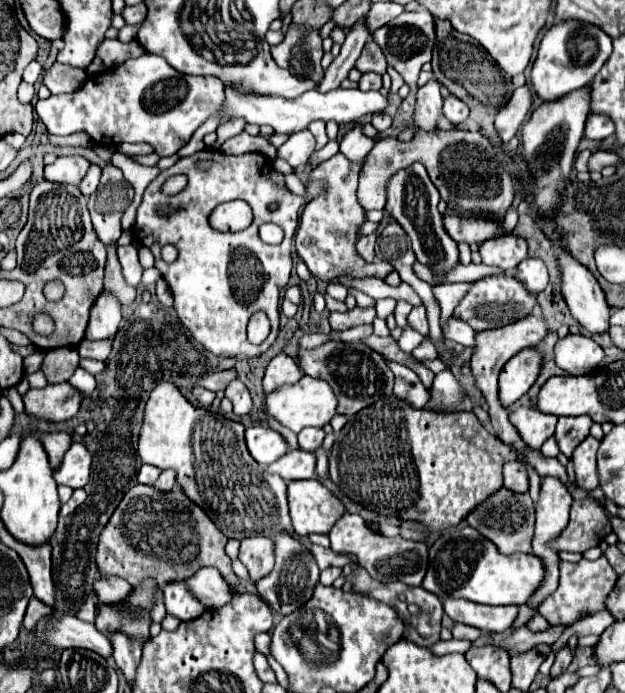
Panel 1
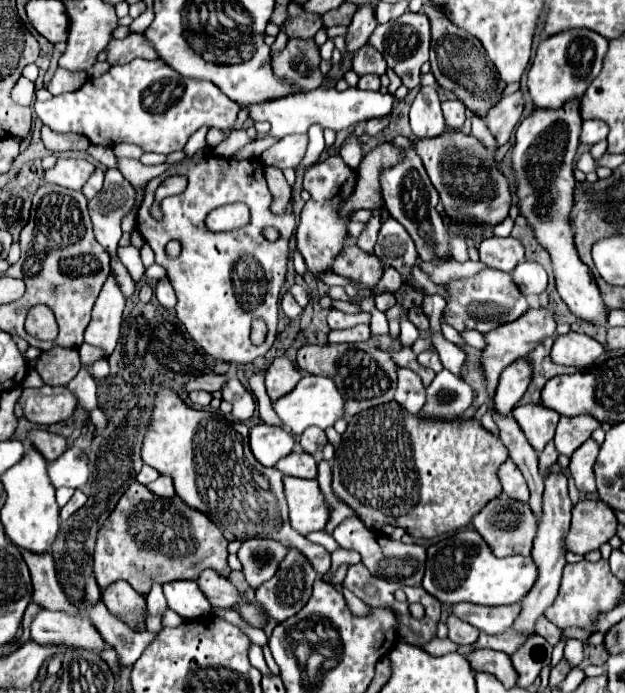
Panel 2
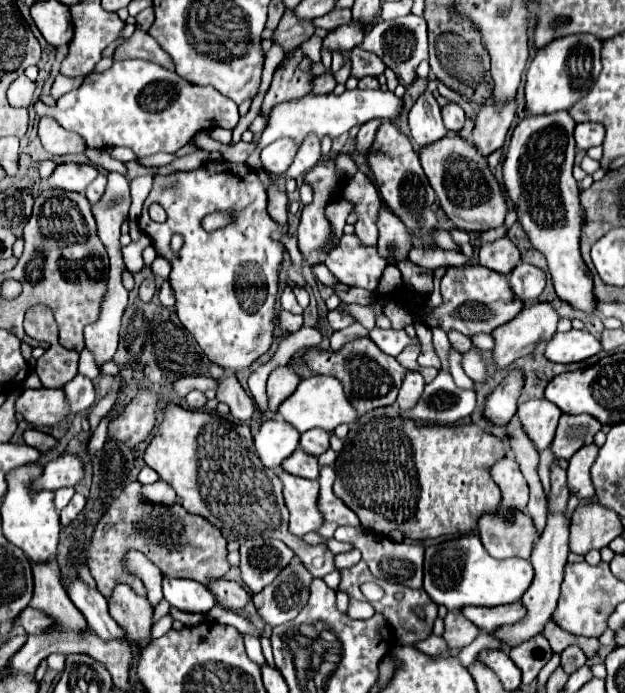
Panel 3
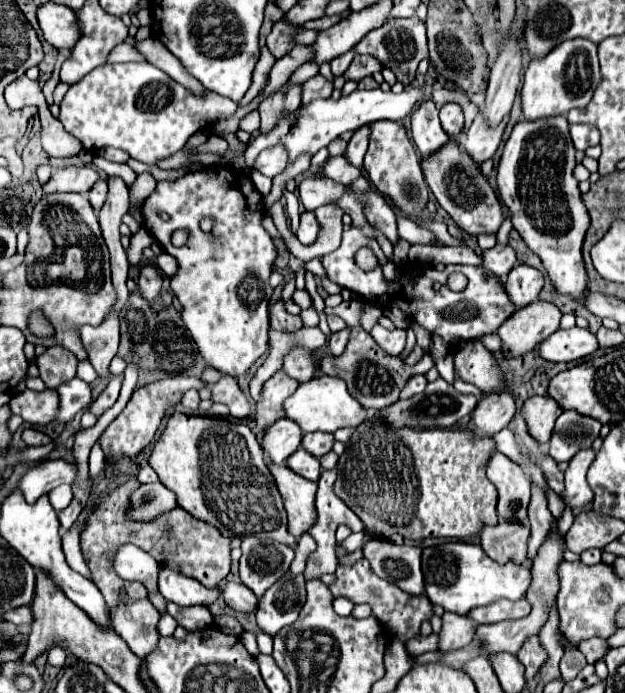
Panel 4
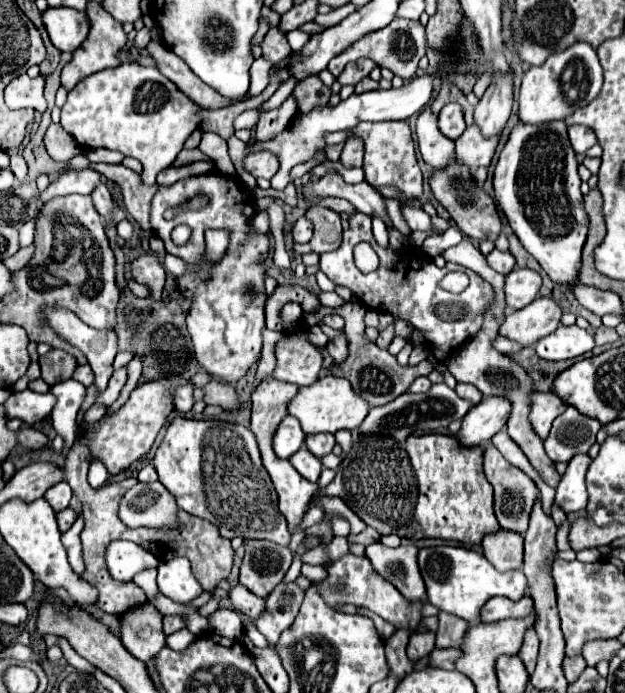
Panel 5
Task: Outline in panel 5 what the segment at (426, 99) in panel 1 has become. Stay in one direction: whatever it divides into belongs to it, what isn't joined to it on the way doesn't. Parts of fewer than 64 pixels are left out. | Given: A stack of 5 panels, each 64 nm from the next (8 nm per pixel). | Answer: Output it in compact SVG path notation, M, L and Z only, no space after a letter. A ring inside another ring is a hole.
M426 108L416 122L416 136L418 136L418 148L422 154L422 160L432 170L448 168L454 160L454 142L446 138L436 124L436 116Z

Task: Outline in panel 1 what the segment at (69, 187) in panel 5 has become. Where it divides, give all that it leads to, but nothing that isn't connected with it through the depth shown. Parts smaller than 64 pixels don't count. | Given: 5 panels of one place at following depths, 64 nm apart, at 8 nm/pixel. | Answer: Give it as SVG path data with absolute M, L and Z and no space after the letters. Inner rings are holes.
M62 156L62 158L56 158L54 164L44 168L44 176L48 182L80 186L80 180L84 180L88 168L90 168L90 162L82 156Z

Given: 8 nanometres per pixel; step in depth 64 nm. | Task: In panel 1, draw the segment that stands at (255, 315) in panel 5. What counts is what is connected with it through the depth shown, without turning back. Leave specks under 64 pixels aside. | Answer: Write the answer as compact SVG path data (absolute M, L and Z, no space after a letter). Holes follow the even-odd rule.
M202 150L198 154L192 154L188 158L180 158L172 168L168 170L162 170L158 174L158 178L154 178L146 192L144 192L144 200L138 208L138 214L136 214L136 224L134 224L134 236L140 244L148 246L156 258L156 268L160 268L164 280L168 282L168 286L172 288L172 294L174 294L174 310L180 318L180 322L190 330L190 334L194 336L196 342L200 342L208 352L216 354L216 356L232 356L232 358L252 358L252 356L260 356L264 354L272 342L276 340L278 336L278 316L280 316L280 290L288 284L288 278L290 278L290 270L293 268L292 262L292 244L294 232L298 228L298 210L300 206L304 206L306 202L310 202L316 192L322 188L316 184L312 186L306 186L306 192L308 196L302 198L302 196L296 196L292 194L290 190L280 190L278 186L274 186L268 178L272 170L272 160L268 160L264 154L258 154L258 152L248 152L248 154L240 154L240 156L228 156L228 154L222 154L222 152L216 152L216 150ZM210 158L210 168L208 170L202 170L198 164L208 160ZM174 174L186 174L188 176L188 186L176 194L176 196L164 196L160 192L160 186L164 184L164 180L168 176L174 176ZM228 200L246 200L250 202L252 206L252 212L254 212L254 222L246 228L246 230L240 230L240 232L234 232L234 234L222 234L222 232L216 232L208 226L208 216L210 212L222 204L222 202L228 202ZM272 202L278 202L280 208L276 210L270 210L270 204ZM154 204L168 204L168 208L172 210L168 216L162 216L154 210ZM264 222L274 222L278 224L282 230L284 230L284 240L276 246L270 246L270 244L264 244L258 236L258 228L264 224ZM164 244L174 244L178 248L178 260L172 262L172 264L166 264L160 256L160 250ZM254 312L266 312L268 314L268 320L272 324L272 332L270 336L260 344L260 346L254 346L248 342L246 338L246 326L248 326L248 320Z

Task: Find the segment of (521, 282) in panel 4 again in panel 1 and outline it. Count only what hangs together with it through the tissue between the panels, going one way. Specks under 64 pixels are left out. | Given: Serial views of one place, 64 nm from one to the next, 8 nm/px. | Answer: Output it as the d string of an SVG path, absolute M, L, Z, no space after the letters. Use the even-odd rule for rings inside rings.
M526 258L524 262L520 262L516 276L532 294L538 294L548 286L546 266L538 258Z

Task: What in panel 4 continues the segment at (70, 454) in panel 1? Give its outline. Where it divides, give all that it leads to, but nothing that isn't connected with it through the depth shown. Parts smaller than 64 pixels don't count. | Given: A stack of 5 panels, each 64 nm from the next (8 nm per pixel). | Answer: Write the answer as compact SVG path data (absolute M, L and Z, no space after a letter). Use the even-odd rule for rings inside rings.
M44 460L38 466L26 470L16 482L14 490L20 490L26 502L36 502L40 496L48 494L60 484L72 484L76 466L64 460Z

